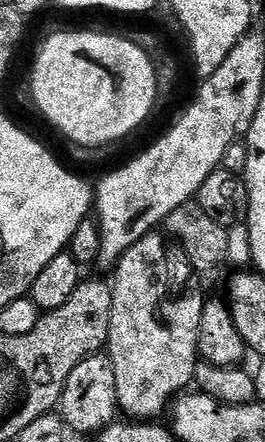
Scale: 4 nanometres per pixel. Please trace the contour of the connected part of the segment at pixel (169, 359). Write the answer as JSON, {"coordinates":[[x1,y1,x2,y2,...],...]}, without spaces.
{"coordinates":[[160,233,142,237,114,267,116,279,112,283,106,354,114,365,119,410,123,414,125,411,132,421,159,420,173,400,193,386,200,359,198,329,202,325,206,295,188,291,173,303,164,300,168,295,168,247,163,238]]}

